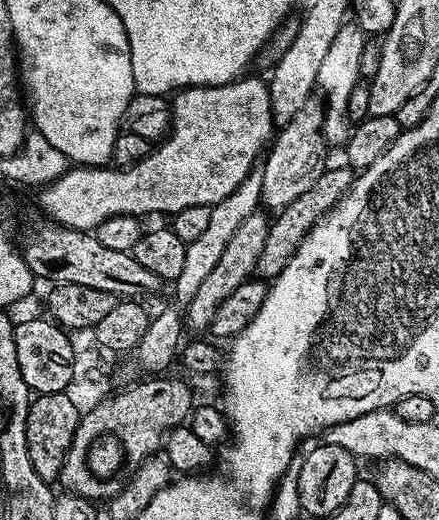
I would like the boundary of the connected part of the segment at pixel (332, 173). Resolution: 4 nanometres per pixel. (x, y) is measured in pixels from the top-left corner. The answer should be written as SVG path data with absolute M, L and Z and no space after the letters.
M345 165L341 167L330 166L322 173L315 185L311 185L306 193L291 201L290 205L285 206L278 212L270 222L267 235L267 244L260 253L260 259L257 262L256 274L265 281L272 281L277 278L279 273L286 268L287 264L298 251L299 246L309 235L310 230L339 200L349 191L352 185L355 173L352 168Z

